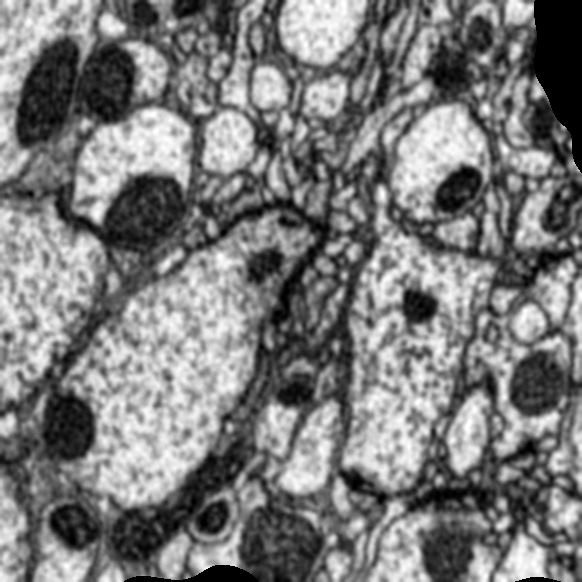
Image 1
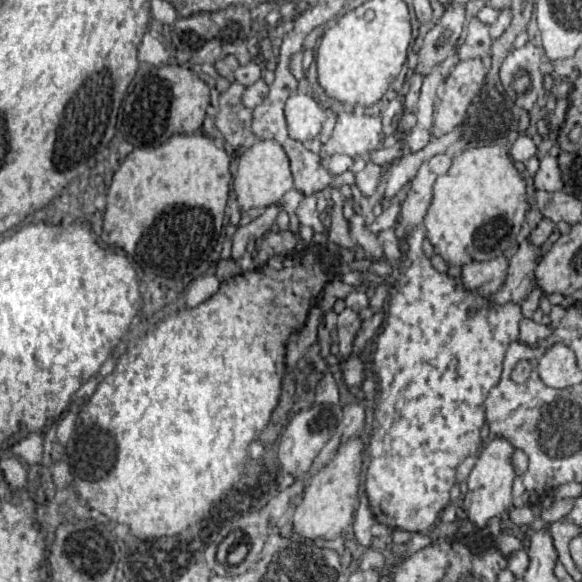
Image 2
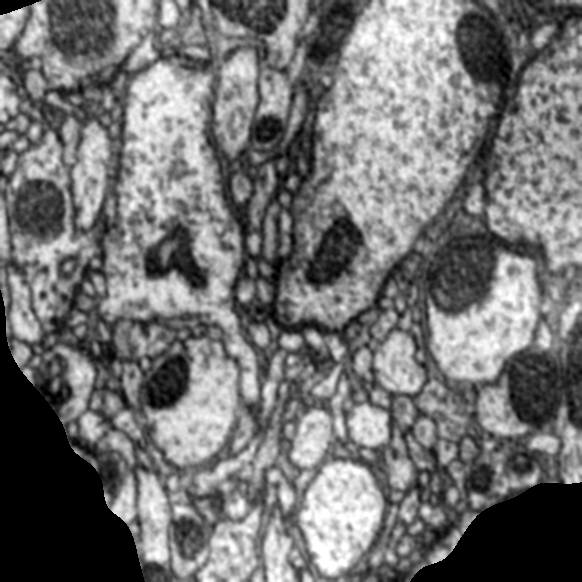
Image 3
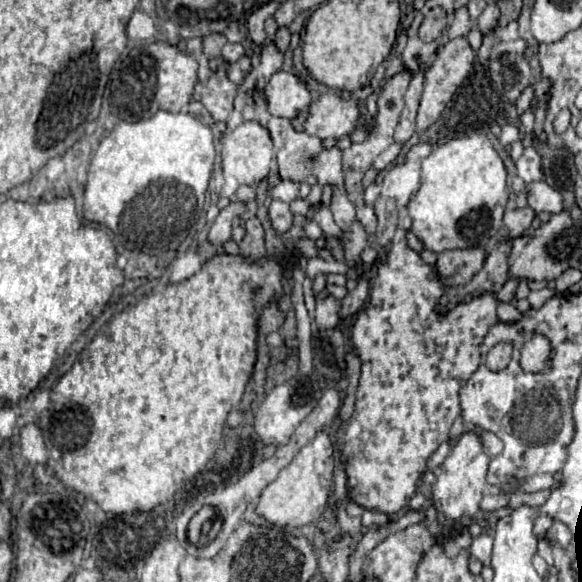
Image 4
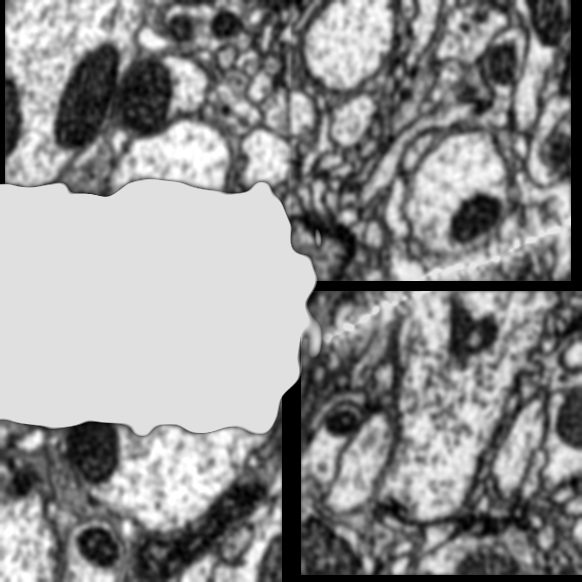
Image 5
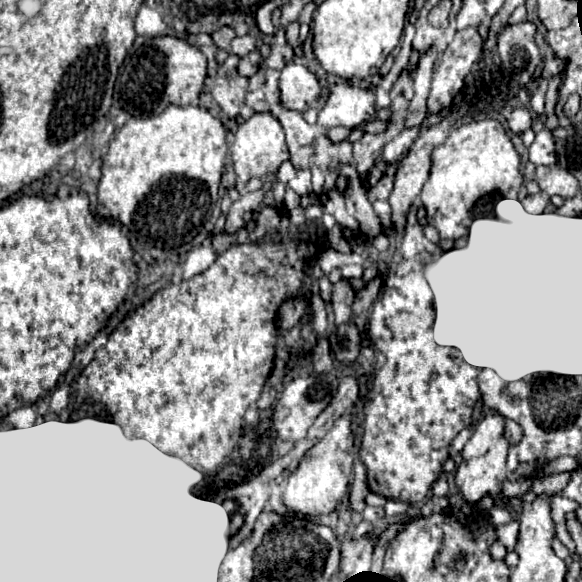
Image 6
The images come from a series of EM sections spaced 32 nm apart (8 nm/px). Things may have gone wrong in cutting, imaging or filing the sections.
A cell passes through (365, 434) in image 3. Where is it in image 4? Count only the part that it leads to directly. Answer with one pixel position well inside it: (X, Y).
(286, 96)

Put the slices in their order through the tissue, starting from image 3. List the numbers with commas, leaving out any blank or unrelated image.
3, 5, 1, 2, 6, 4

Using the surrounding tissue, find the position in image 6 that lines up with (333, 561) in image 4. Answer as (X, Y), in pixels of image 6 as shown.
(356, 552)

